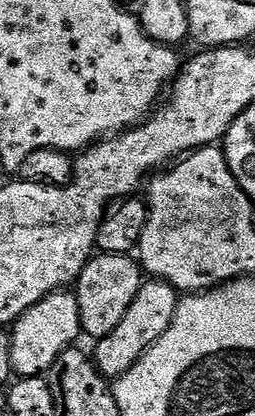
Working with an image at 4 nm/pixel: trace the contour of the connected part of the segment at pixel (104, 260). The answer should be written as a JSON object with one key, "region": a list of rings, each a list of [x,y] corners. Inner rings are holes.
{"region":[[[100,253],[93,256],[88,265],[80,272],[79,279],[74,282],[74,292],[78,303],[80,327],[92,339],[99,339],[110,335],[122,318],[130,303],[138,295],[142,284],[142,266],[135,256],[122,253]]]}

